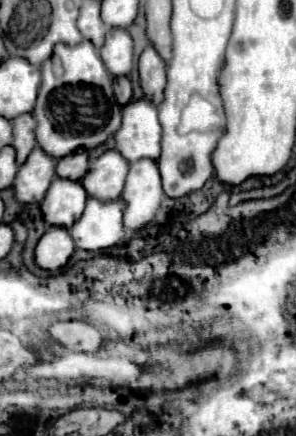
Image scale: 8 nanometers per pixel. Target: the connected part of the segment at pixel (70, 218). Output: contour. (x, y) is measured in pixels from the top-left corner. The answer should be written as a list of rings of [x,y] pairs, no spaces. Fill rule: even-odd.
[[[55,177],[43,203],[41,211],[49,225],[71,227],[85,211],[87,191],[81,181],[71,181],[63,177]]]

